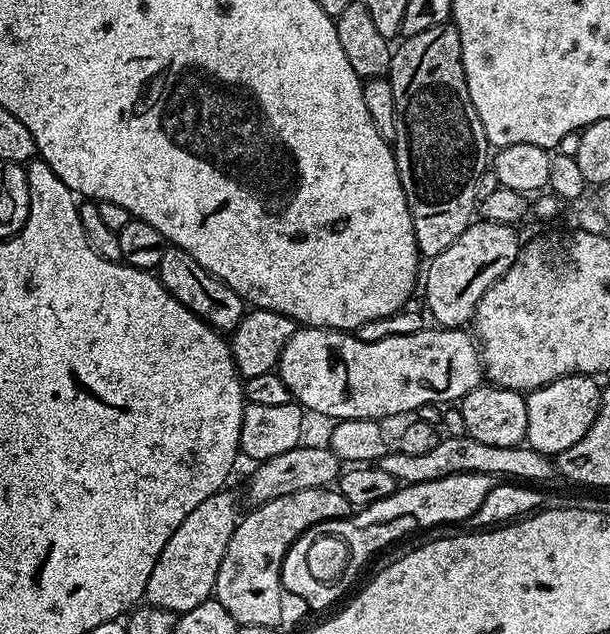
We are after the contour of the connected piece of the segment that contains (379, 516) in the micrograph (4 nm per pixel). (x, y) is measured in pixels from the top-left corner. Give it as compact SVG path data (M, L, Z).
M466 472L434 479L432 482L405 485L389 495L388 498L382 498L371 506L359 509L352 519L356 525L364 527L384 524L402 517L413 523L416 521L422 526L436 526L450 521L462 521L463 523L482 506L488 492L497 483L497 477L482 475L479 472Z

